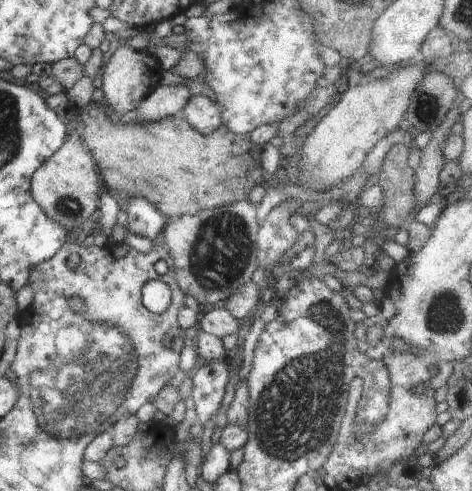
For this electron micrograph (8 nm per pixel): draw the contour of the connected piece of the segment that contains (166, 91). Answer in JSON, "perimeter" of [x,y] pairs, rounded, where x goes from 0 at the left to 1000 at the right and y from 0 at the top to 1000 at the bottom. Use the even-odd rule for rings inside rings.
{"perimeter":[[[398,173],[333,175],[292,212],[292,236],[284,246],[326,248],[356,236],[379,236],[403,198]]]}

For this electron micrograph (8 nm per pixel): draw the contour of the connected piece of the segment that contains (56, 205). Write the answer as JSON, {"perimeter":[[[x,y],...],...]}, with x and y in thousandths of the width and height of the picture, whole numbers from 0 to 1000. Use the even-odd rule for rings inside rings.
{"perimeter":[[[159,277],[144,279],[66,363],[66,393],[76,415],[106,448],[123,452],[148,483],[169,481],[169,460],[210,424],[216,389],[218,377],[199,324]]]}

